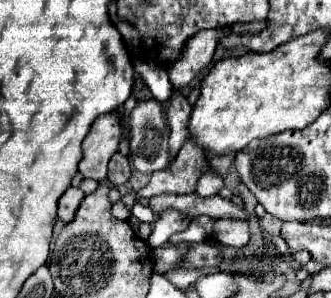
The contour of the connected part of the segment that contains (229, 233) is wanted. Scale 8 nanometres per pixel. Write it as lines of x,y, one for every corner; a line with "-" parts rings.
217,219
213,225
213,237
229,247
243,247
249,241
249,225
239,219

